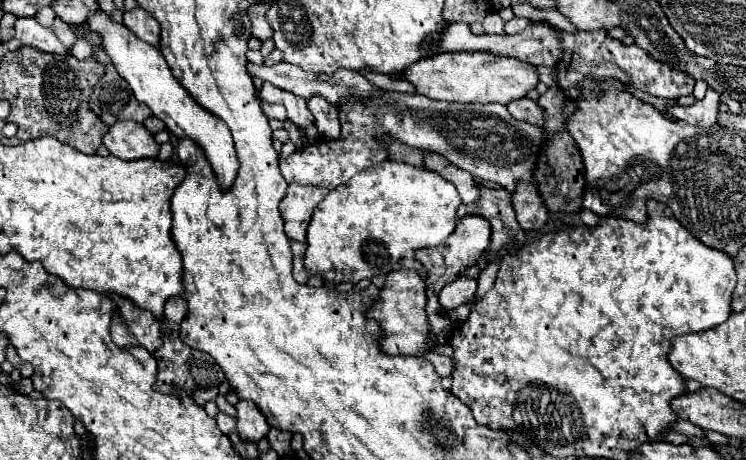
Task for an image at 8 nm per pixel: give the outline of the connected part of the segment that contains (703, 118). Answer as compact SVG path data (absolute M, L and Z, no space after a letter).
M709 89L701 101L693 103L691 107L673 105L667 109L667 115L671 115L673 119L683 119L685 123L691 125L711 127L717 123L717 117L719 117L719 93Z

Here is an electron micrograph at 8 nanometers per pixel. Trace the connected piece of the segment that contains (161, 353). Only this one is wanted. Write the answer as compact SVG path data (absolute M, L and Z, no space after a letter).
M175 297L175 299L167 301L165 315L163 315L163 321L161 321L163 345L153 353L153 357L157 359L157 365L159 365L159 381L155 383L155 389L159 389L163 393L169 393L173 389L173 385L187 387L187 383L191 381L189 397L197 399L197 403L201 407L205 407L207 401L213 401L219 395L219 385L225 381L225 377L223 377L223 371L219 369L219 365L215 363L215 359L211 355L207 355L203 351L195 351L181 341L179 327L181 327L181 321L183 321L185 315L187 315L187 305L185 305L183 297Z

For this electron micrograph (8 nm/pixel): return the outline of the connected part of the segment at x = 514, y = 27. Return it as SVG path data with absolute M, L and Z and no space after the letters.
M515 17L515 19L511 19L509 23L505 23L505 33L507 33L507 35L515 35L515 33L523 31L529 23L531 23L531 21L525 19L525 17Z

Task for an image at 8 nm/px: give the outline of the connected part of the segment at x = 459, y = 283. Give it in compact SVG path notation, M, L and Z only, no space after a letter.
M459 277L455 283L449 283L439 293L439 303L443 309L457 309L459 305L471 305L475 301L477 281L469 277Z

